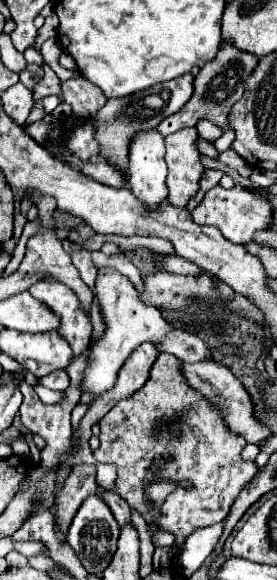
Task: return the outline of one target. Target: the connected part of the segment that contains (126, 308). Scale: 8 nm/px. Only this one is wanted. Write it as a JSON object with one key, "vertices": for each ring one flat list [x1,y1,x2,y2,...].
{"vertices":[[99,269,95,295,99,299,105,329,91,343,89,357,87,357,87,367,85,367,85,373,83,373,83,379,81,379,81,393,91,393,93,399,97,399,101,393,109,391,117,383,117,371,121,369,123,359,125,359,123,355,129,355,133,349,137,349,137,345,141,345,145,341,153,341,153,345,157,345,157,349,161,349,165,353,173,353,181,361,193,363,193,361,211,359,211,347,207,345,207,341,203,341,199,335,193,335,185,329,173,327,161,315,161,311,157,307,145,305,139,299,139,295,137,295,135,287,131,285,131,281,125,275,121,275,119,271]]}

